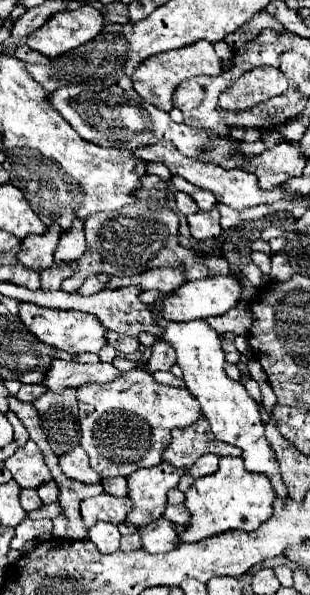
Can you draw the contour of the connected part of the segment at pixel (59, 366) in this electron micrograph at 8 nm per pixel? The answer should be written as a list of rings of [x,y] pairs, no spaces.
[[[54,360],[44,384],[60,392],[68,386],[82,386],[88,382],[112,382],[120,370],[112,362],[98,362],[98,364],[80,364],[80,362],[68,362],[68,360]]]

